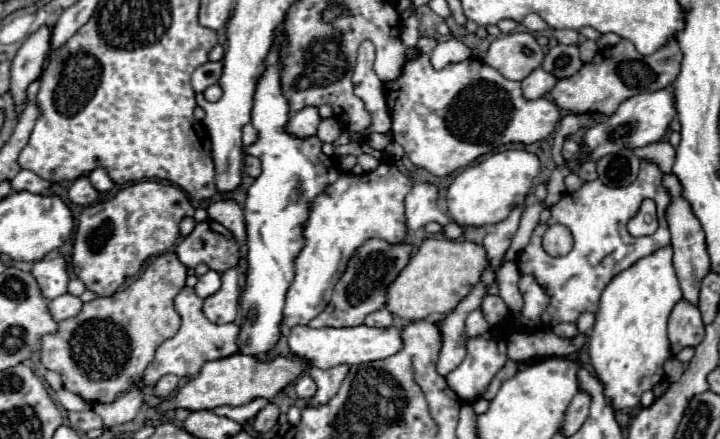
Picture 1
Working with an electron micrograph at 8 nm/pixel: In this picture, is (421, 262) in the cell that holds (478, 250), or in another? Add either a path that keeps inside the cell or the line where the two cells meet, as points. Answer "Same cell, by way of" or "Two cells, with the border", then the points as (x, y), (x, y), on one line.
Same cell, by way of (450, 262)

